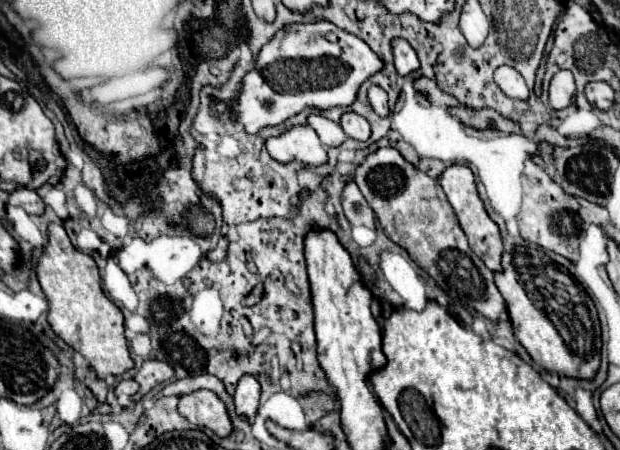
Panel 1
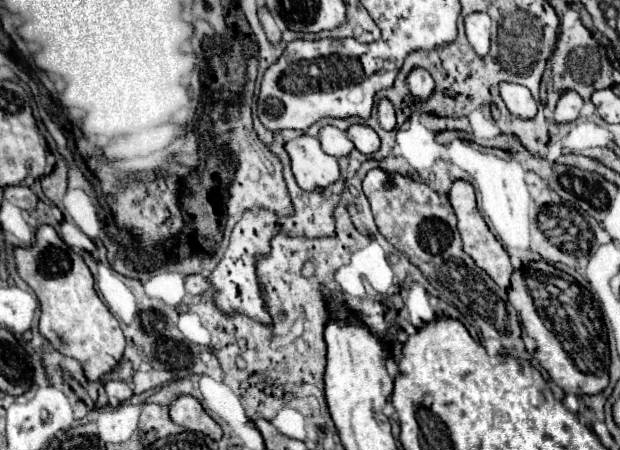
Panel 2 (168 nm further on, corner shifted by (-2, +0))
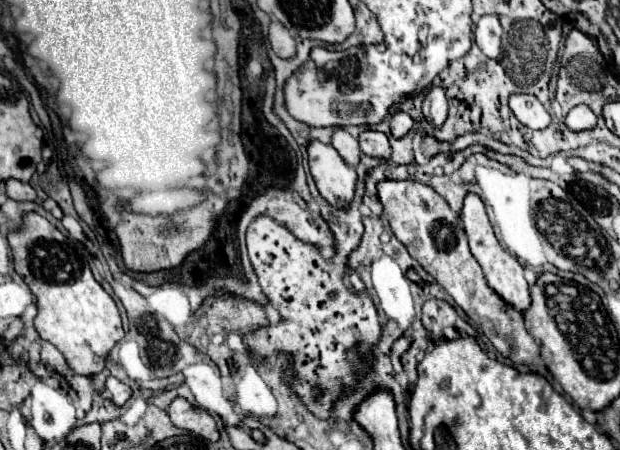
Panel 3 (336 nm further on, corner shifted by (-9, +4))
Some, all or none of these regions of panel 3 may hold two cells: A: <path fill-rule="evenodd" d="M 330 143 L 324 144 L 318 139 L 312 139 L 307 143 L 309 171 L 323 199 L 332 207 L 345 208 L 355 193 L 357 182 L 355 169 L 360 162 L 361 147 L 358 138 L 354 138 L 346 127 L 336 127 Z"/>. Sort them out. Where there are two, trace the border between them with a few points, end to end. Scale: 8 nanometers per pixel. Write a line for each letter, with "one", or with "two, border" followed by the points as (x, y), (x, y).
A: two, border (331, 143), (332, 147), (348, 163), (355, 167)

